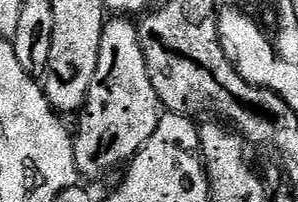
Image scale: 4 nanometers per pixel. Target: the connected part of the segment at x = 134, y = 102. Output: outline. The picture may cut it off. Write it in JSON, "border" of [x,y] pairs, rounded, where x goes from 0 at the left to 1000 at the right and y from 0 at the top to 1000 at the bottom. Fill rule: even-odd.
{"border":[[[369,94],[346,149],[332,327],[265,574],[272,619],[252,634],[245,678],[252,802],[275,876],[339,871],[403,812],[430,817],[520,663],[520,624],[547,569],[547,520],[500,381],[473,163],[463,124],[433,99],[443,94]]]}

